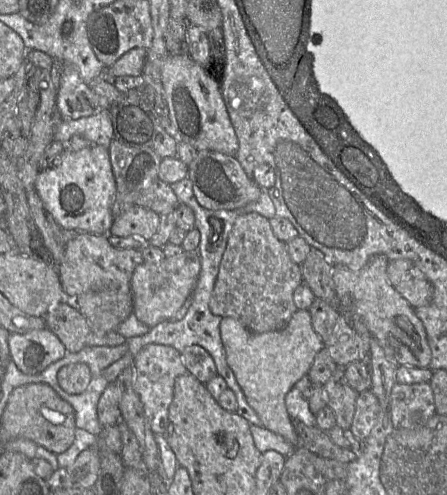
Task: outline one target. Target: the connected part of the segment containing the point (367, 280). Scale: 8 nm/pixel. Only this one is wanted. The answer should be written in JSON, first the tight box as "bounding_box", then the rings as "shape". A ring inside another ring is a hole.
{"bounding_box":[332,254,431,368],"shape":[[[379,254],[373,256],[367,265],[358,271],[352,271],[345,266],[332,266],[332,282],[334,286],[334,291],[337,297],[337,312],[341,317],[342,311],[355,311],[364,321],[366,327],[368,328],[369,332],[375,338],[380,345],[380,347],[384,350],[386,356],[393,360],[398,365],[407,365],[412,367],[418,368],[428,368],[430,361],[431,361],[431,350],[427,341],[426,331],[424,329],[423,323],[421,320],[416,316],[415,310],[410,304],[393,288],[391,285],[388,277],[387,277],[387,265],[388,265],[388,258],[385,255]]]}

